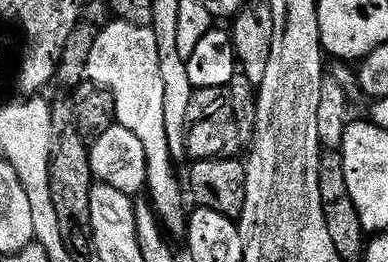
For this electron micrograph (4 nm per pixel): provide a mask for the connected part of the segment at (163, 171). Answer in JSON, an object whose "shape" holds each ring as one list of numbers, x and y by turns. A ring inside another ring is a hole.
{"shape":[[124,17,117,18,108,22,102,33,98,33,98,41,94,41,86,71,91,82,107,87,112,92,116,99,117,120,138,133,143,142,148,154,147,190,152,191,151,202,157,208,180,207,184,203,184,195,180,192,180,179,176,176,175,165,172,164,174,148,164,124,166,81,162,79,158,37,151,26,143,27,140,23,127,23,128,21]]}

